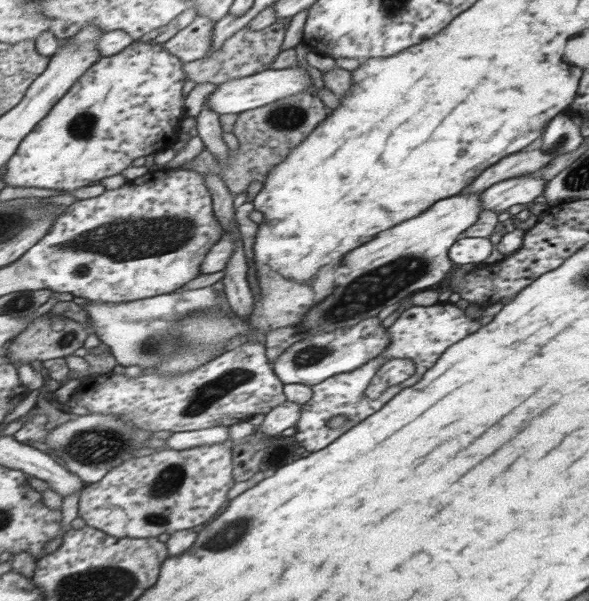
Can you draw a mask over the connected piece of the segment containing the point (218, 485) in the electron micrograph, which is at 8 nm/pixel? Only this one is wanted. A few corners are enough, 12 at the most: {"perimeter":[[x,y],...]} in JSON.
{"perimeter":[[231,442],[131,458],[89,483],[86,524],[117,539],[209,522]]}

